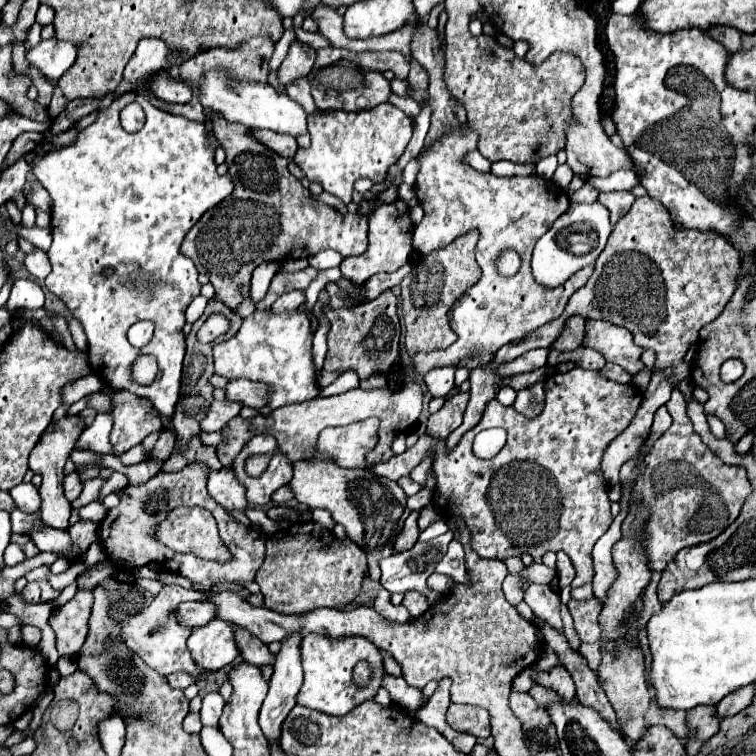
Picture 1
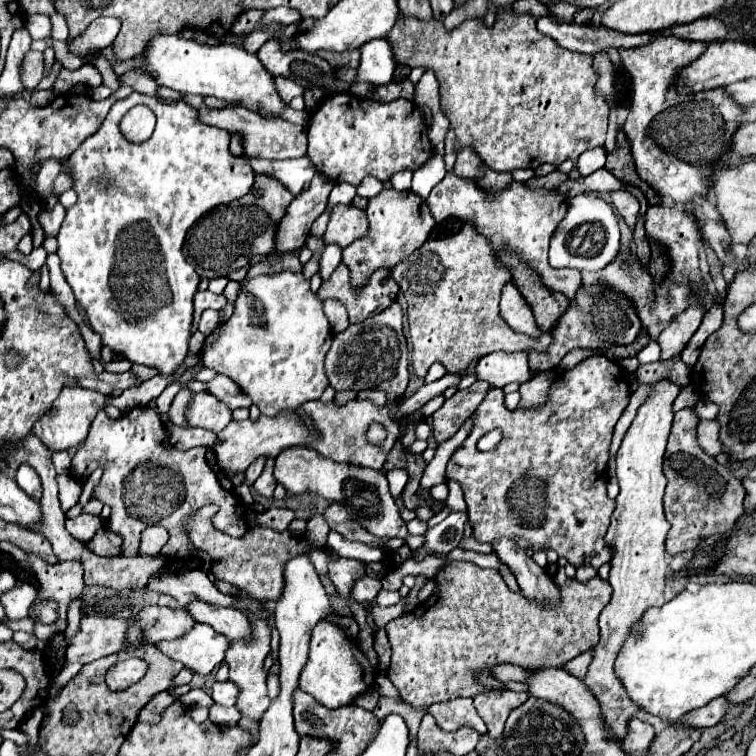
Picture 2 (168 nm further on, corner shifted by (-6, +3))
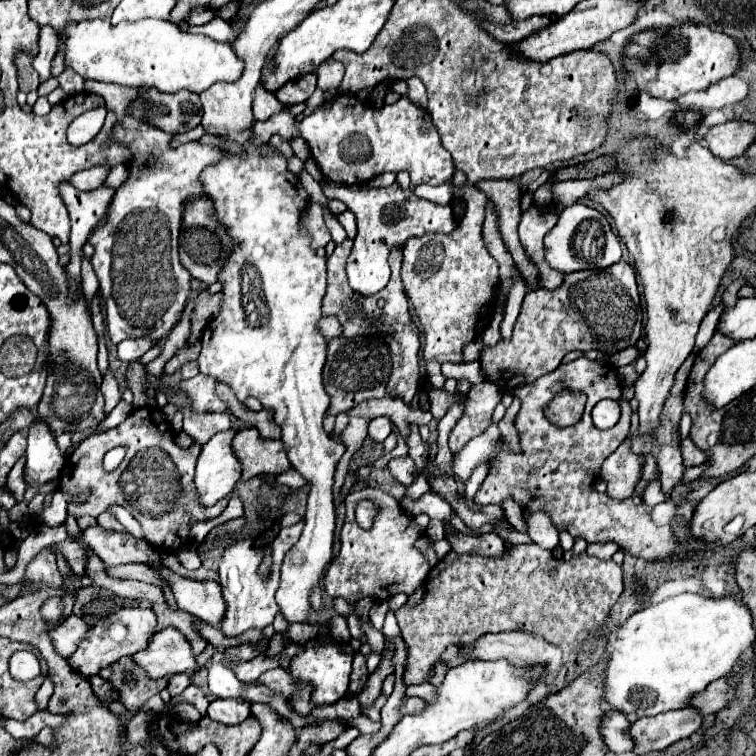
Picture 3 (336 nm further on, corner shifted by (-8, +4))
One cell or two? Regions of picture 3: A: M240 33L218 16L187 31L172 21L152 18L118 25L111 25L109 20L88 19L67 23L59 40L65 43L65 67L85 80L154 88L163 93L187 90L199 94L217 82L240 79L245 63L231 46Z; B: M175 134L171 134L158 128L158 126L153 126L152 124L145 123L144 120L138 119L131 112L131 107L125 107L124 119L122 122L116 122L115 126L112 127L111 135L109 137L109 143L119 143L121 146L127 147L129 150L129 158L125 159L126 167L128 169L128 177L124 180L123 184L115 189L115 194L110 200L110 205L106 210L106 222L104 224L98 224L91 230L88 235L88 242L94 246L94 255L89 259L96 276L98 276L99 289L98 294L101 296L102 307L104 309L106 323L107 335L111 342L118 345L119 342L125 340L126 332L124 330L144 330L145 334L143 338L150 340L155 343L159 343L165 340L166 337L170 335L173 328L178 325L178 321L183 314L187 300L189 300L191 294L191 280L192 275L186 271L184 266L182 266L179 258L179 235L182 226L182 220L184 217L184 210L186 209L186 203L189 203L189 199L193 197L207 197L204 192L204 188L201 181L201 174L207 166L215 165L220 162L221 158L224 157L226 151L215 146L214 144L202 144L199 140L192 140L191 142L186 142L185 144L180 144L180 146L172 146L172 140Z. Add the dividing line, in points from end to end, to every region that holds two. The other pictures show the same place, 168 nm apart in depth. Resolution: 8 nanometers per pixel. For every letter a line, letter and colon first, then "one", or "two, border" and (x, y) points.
A: two, border (186, 31), (203, 34), (216, 40), (228, 41), (231, 44)
B: one

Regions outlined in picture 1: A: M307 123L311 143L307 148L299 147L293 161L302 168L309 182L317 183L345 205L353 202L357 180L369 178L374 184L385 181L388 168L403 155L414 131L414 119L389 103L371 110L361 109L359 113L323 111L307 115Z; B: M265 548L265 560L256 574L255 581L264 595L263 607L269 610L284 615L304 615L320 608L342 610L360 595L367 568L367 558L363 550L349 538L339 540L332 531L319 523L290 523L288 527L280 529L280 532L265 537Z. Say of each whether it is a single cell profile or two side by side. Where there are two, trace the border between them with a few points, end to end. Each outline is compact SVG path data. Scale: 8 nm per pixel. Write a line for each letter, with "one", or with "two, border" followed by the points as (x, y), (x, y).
A: one
B: one

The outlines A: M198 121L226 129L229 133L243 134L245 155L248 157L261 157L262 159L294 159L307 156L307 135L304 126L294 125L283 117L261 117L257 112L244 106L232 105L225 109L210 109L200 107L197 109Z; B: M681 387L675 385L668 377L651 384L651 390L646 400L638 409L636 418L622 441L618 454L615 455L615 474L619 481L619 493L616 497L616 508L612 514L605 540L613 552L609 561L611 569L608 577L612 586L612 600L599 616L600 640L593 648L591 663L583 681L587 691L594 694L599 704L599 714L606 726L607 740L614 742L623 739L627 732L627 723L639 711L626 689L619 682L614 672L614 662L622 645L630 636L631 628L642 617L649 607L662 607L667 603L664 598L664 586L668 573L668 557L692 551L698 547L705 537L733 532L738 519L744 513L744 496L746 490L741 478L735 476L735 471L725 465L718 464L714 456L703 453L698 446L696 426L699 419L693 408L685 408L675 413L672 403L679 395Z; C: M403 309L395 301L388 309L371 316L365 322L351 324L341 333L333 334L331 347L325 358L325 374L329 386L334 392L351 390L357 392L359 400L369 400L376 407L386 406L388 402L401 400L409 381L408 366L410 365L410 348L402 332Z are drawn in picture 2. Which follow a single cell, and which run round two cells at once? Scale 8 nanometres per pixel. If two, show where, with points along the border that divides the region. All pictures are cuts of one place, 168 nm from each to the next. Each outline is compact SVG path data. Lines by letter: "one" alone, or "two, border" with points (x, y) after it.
A: one
B: two, border (675, 413), (662, 458), (666, 479), (662, 506), (669, 524), (664, 548), (668, 556)
C: two, border (357, 392), (365, 388), (379, 388), (385, 394), (385, 398), (388, 401)

